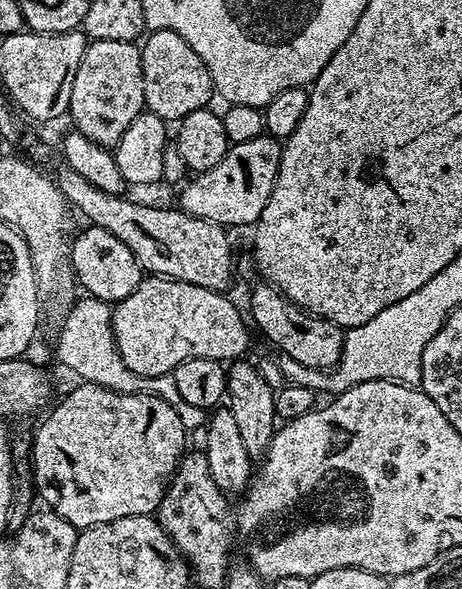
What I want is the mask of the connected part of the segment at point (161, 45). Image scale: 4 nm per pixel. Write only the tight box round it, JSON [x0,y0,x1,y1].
[140,30,214,122]

